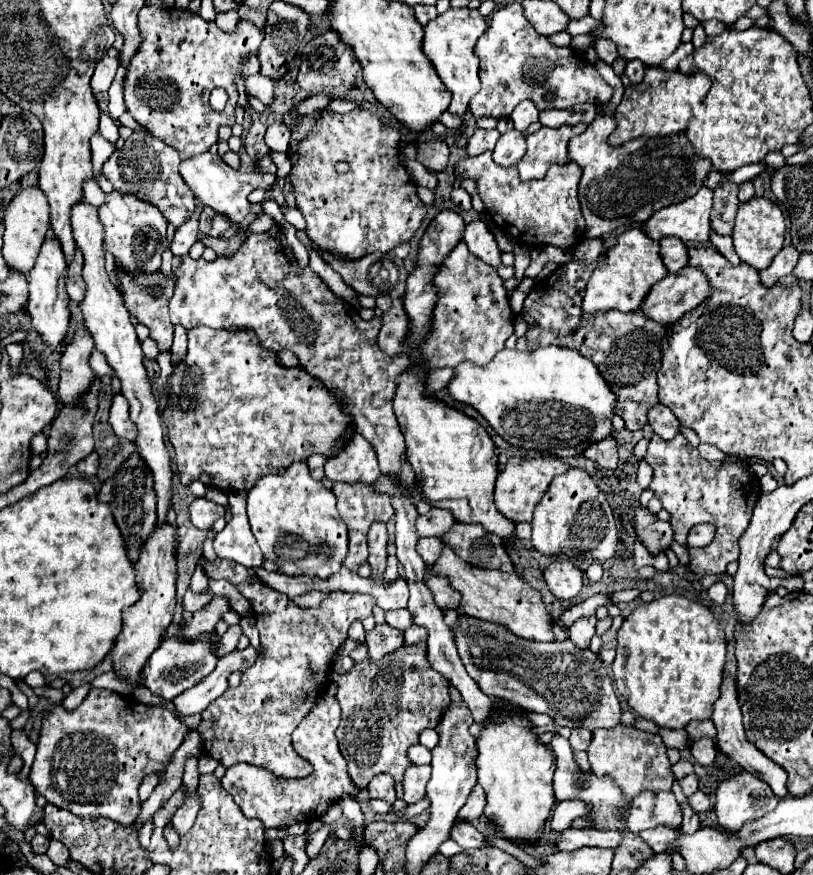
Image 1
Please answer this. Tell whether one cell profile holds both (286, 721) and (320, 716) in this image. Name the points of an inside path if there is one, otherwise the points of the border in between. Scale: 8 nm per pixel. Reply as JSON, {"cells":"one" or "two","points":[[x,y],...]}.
{"cells":"two","points":[[311,773],[313,772],[312,763],[296,752],[291,737],[294,730],[300,725],[300,722],[312,711],[316,702],[327,694]]}

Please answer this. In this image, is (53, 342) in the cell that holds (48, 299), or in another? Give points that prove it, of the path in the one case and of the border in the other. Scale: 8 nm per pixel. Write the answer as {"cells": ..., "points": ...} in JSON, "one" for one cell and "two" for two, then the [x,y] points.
{"cells":"one","points":[[46,320]]}

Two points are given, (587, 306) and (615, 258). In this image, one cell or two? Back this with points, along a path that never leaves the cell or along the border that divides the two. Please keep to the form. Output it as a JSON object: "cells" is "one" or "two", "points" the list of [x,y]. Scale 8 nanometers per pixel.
{"cells":"one","points":[[603,300]]}

